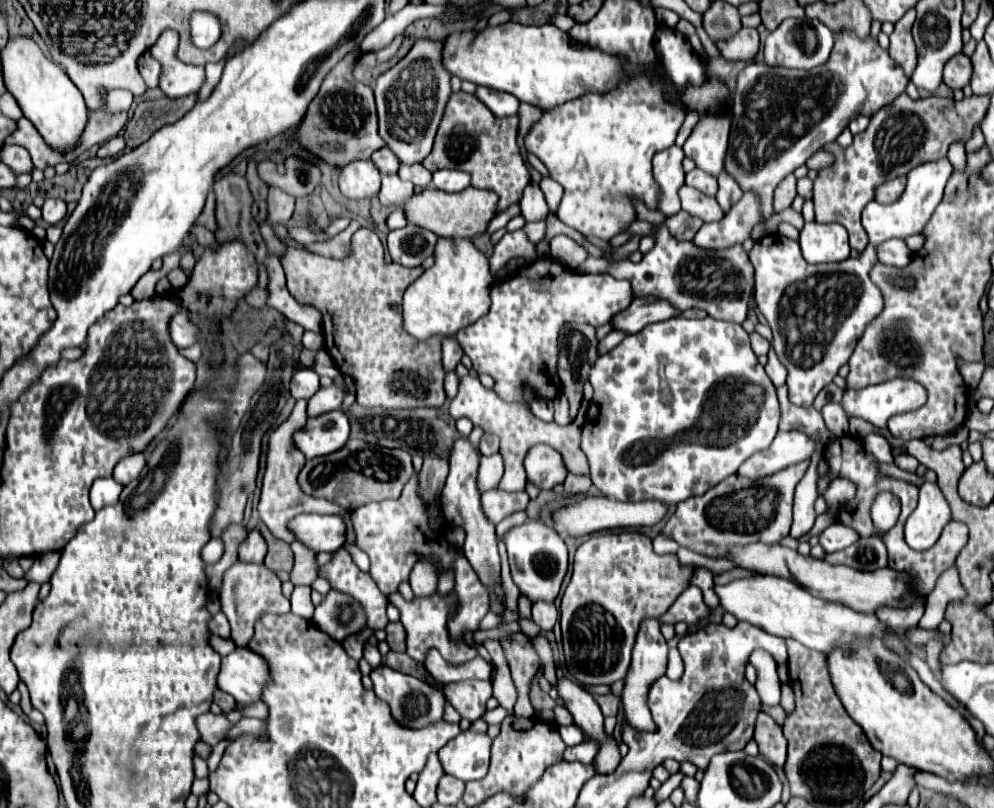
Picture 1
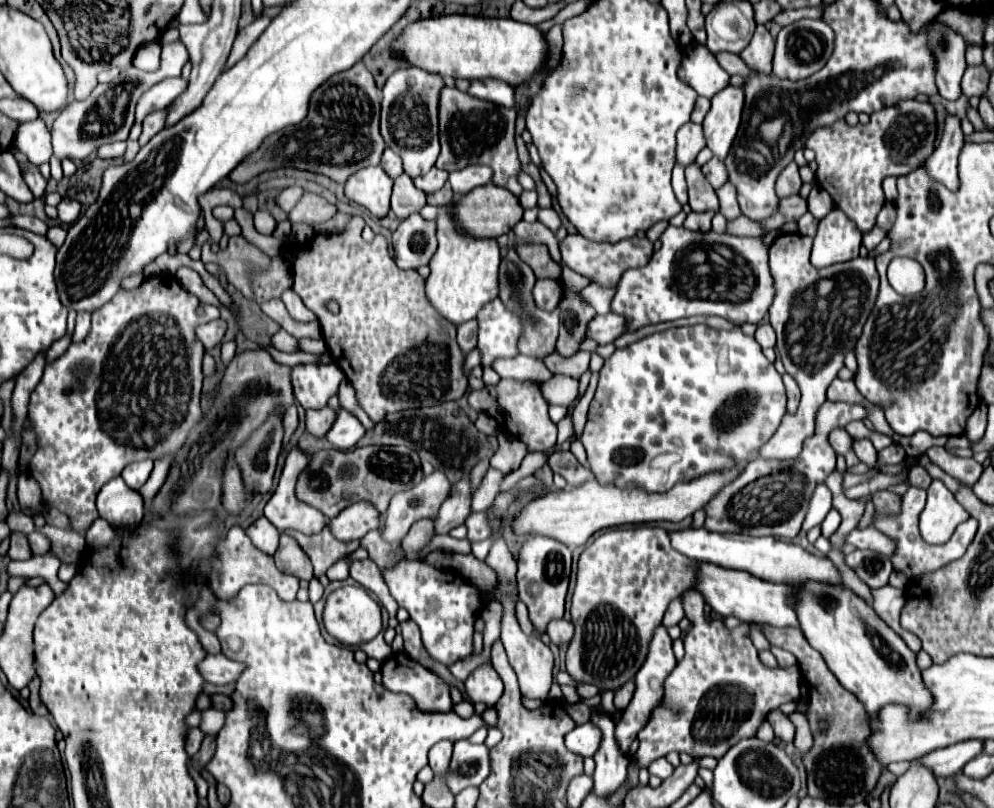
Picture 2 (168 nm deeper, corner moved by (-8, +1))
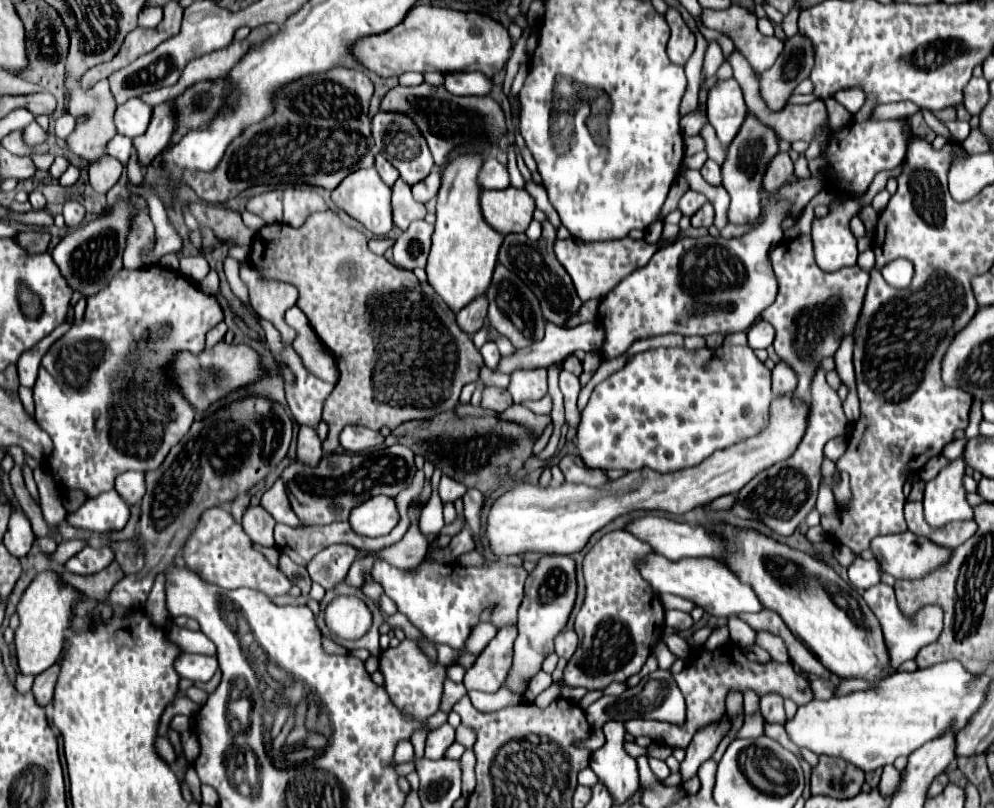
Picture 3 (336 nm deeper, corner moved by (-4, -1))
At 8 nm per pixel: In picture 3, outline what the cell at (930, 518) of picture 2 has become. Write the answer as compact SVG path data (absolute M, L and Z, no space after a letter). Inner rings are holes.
M953 459L925 487L925 519L931 527L943 527L949 521L973 519L973 507L967 503L963 487L965 463Z

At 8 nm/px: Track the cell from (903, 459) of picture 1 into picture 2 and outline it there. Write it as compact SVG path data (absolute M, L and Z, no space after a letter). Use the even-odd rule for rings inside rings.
M917 463L917 465L913 465L913 467L909 469L909 483L911 483L911 485L917 485L917 487L921 487L921 489L927 489L929 483L931 483L931 475Z

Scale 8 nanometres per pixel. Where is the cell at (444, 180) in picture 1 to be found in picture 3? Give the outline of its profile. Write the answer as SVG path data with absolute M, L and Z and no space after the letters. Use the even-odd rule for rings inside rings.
M489 157L483 163L479 183L483 189L507 189L509 187L509 171L503 163L499 163L495 157Z

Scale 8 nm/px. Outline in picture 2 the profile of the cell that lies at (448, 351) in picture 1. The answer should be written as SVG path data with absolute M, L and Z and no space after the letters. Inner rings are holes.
M475 319L457 327L457 343L465 355L475 349L477 345L477 321Z

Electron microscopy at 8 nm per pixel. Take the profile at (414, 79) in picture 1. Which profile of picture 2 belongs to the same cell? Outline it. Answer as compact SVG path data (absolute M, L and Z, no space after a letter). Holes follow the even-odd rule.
M417 67L397 69L383 87L381 135L397 155L403 159L405 173L417 177L427 173L439 155L439 95L445 87L443 77Z

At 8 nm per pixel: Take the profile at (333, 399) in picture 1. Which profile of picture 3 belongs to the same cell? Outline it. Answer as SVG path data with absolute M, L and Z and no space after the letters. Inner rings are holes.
M301 427L299 435L297 435L297 461L309 463L309 467L311 467L311 465L317 465L321 461L321 457L323 457L321 439L317 437L315 429Z

